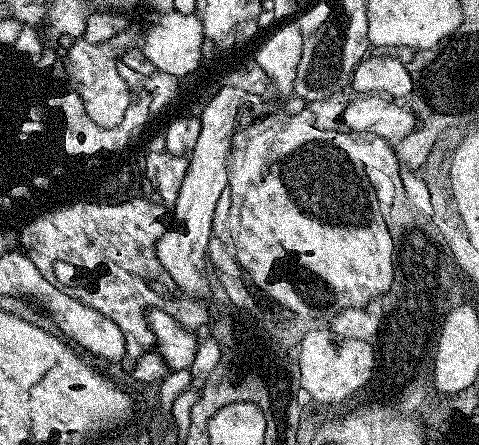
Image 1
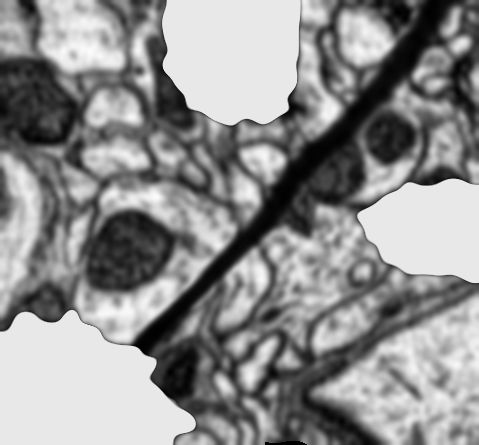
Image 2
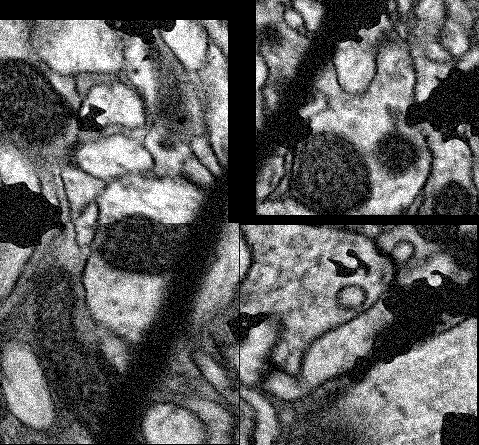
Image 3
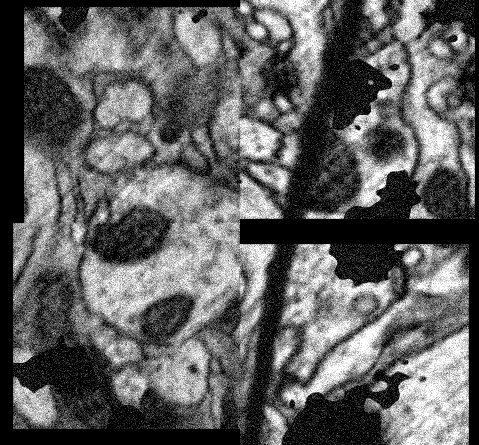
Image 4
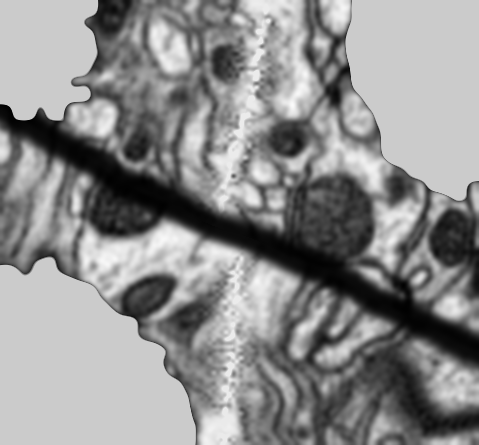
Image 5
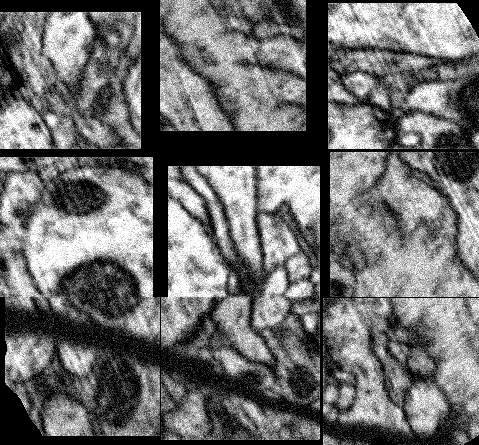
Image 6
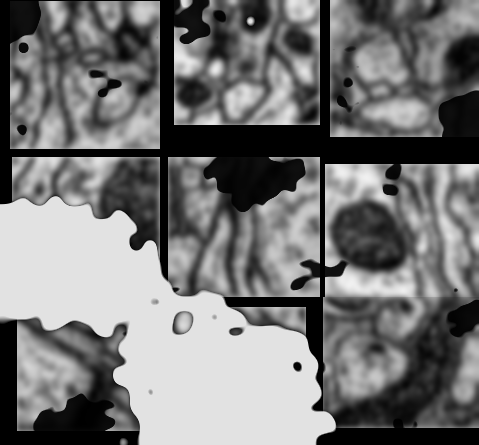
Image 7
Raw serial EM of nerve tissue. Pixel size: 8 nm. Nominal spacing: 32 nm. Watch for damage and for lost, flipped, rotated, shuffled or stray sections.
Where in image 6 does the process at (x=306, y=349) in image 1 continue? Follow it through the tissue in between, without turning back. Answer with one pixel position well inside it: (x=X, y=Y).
(x=20, y=138)

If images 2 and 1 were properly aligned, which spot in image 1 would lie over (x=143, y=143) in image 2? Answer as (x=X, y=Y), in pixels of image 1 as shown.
(x=353, y=102)

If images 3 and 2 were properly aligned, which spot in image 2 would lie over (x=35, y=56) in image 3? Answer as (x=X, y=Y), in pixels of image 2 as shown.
(x=42, y=56)

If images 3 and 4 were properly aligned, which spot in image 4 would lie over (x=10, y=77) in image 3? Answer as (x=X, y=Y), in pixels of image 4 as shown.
(x=30, y=83)

